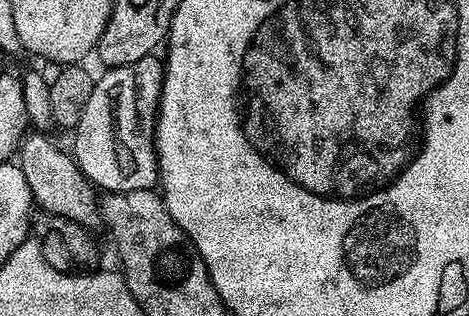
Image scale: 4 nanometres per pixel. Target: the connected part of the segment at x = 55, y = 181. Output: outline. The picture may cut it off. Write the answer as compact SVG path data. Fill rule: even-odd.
M47 133L28 134L23 142L20 143L17 152L17 162L21 173L25 173L25 181L31 190L31 198L34 206L39 211L47 211L51 215L65 217L69 221L79 223L85 228L95 229L95 226L100 226L101 223L101 209L97 195L95 199L96 190L93 188L93 184L83 176L83 171L75 164L74 158L68 152L66 155L51 138L52 136Z

